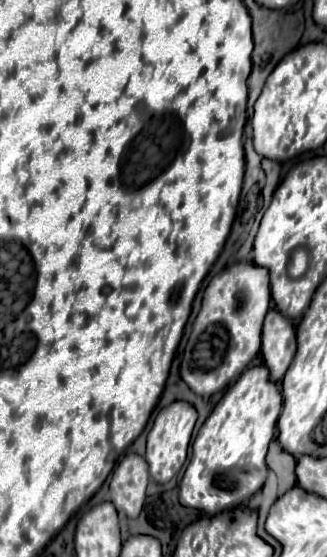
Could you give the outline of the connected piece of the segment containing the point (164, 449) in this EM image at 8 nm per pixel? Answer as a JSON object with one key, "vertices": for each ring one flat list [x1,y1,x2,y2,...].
{"vertices":[[174,401,168,407,160,409,160,413,154,419,154,425,148,433,148,441,146,441,146,463,150,467,150,477,158,483,166,483,170,481,184,465,186,455,188,455,188,443,192,437,192,429,196,423,196,409,192,403,188,401]]}

